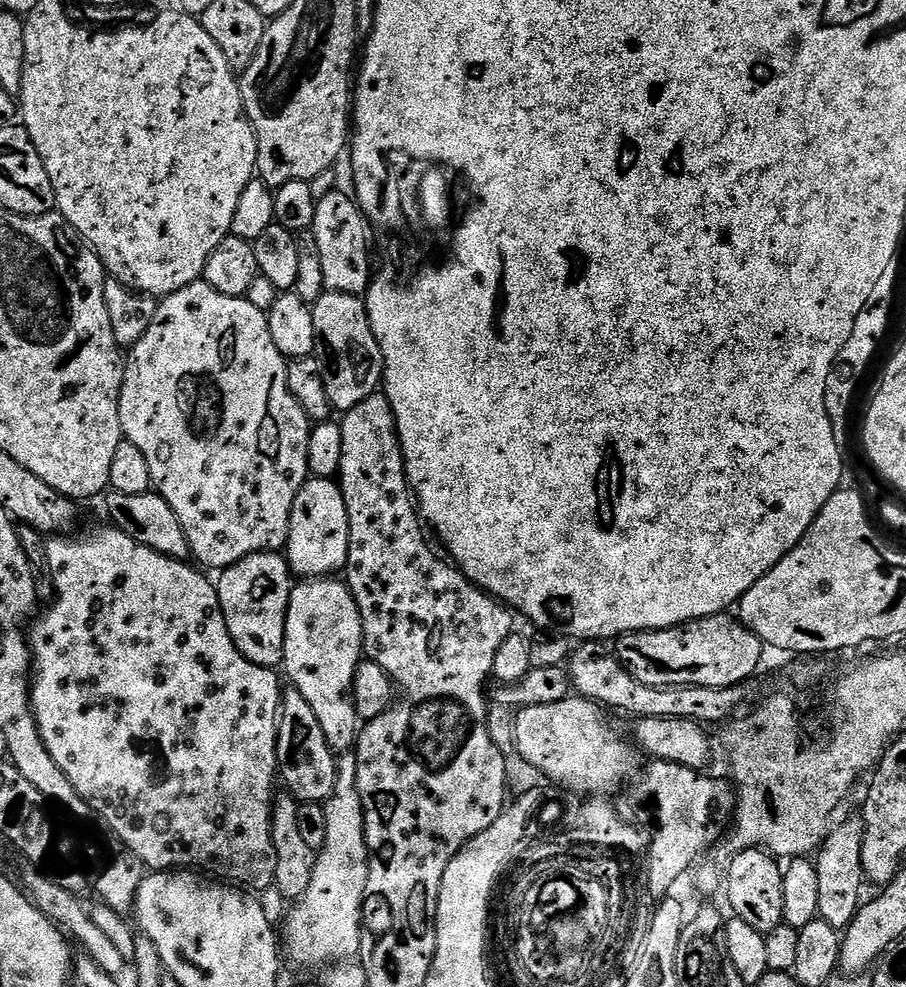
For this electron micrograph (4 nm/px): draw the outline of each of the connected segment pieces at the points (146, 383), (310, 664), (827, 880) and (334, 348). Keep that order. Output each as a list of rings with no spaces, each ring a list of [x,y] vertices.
[[[203,282],[191,284],[163,297],[156,305],[154,322],[150,322],[150,330],[146,330],[146,334],[142,334],[142,338],[138,338],[138,342],[127,349],[120,395],[120,417],[124,439],[138,446],[138,450],[142,450],[146,466],[150,466],[152,488],[168,503],[170,510],[178,514],[178,522],[182,522],[182,530],[188,539],[191,555],[197,556],[201,560],[199,563],[205,569],[223,570],[255,552],[280,552],[287,545],[294,498],[298,498],[298,490],[302,490],[302,486],[310,478],[308,470],[310,421],[302,406],[298,406],[298,398],[290,394],[288,366],[289,361],[280,353],[278,346],[274,346],[274,338],[270,338],[266,313],[258,310],[258,306],[254,306],[243,296],[227,296],[214,291],[211,286]]]
[[[304,578],[293,587],[292,597],[286,614],[286,638],[284,639],[283,675],[288,675],[287,683],[310,702],[314,715],[326,734],[326,746],[337,754],[348,754],[355,749],[358,733],[362,727],[360,715],[356,713],[356,703],[352,697],[354,674],[364,656],[364,635],[362,634],[362,614],[358,614],[358,602],[354,602],[347,583],[340,578]]]
[[[859,819],[844,820],[840,825],[829,827],[828,837],[820,844],[814,856],[818,870],[818,910],[819,919],[830,922],[838,930],[850,926],[860,909],[860,891],[866,888],[866,877],[862,866],[862,842],[864,825]]]
[[[325,290],[311,309],[328,401],[337,413],[343,414],[381,387],[384,379],[382,350],[370,326],[368,305],[361,297]]]

